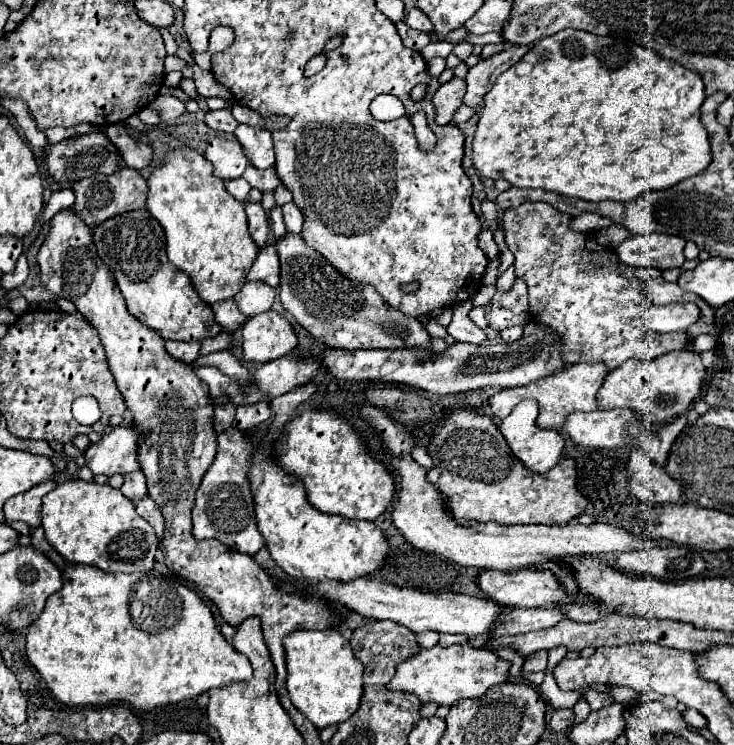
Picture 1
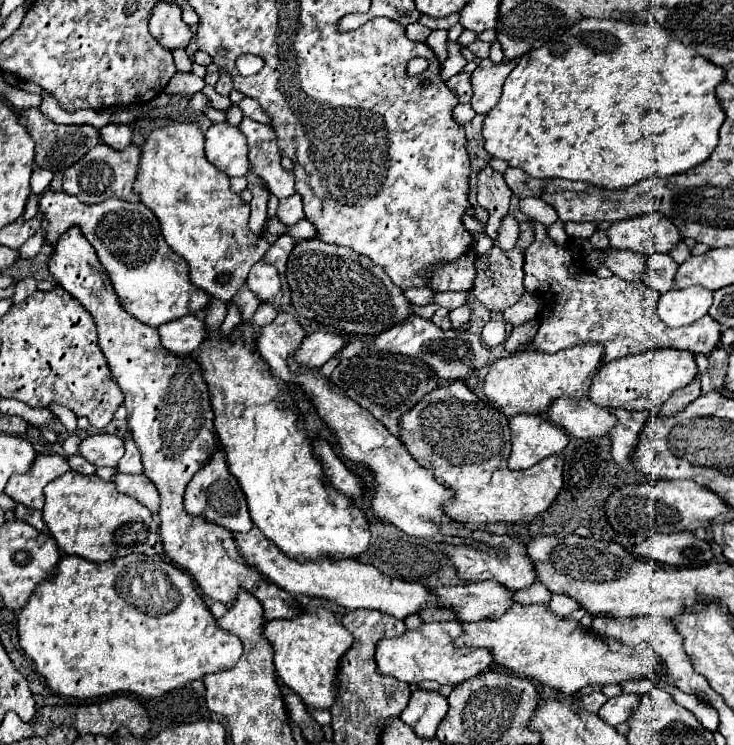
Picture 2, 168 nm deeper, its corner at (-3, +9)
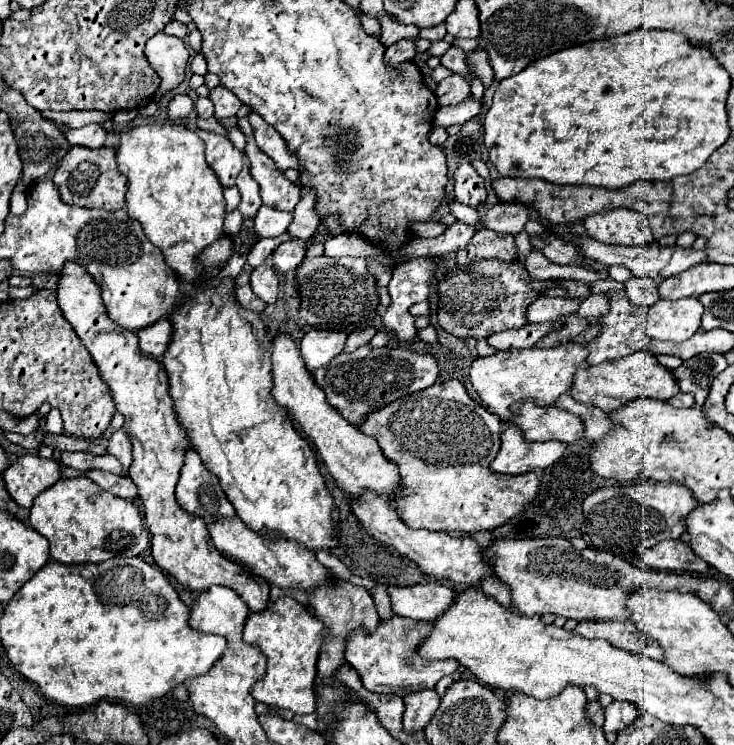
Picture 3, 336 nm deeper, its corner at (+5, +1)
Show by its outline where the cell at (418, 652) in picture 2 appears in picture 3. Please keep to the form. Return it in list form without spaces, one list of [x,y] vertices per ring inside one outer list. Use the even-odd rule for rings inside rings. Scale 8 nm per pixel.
[[[393,616],[389,622],[381,622],[375,634],[355,630],[347,642],[347,662],[361,676],[367,690],[379,694],[411,694],[425,688],[433,688],[443,676],[457,672],[461,666],[457,660],[427,660],[419,656],[417,644],[423,644],[427,634],[431,634],[431,622],[417,622],[403,616]]]

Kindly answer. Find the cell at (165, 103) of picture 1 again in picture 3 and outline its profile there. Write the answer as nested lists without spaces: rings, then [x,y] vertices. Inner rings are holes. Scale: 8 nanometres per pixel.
[[[197,118],[197,128],[207,130],[207,132],[217,132],[217,134],[227,134],[227,132],[225,132],[225,128],[219,124],[219,120],[217,120],[217,118],[209,118],[209,120]]]

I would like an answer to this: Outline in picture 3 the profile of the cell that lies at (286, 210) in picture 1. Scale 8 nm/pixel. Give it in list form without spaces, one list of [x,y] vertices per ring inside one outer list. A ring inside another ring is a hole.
[[[261,206],[257,216],[255,216],[255,232],[265,238],[265,236],[281,236],[289,224],[293,220],[293,214],[291,212],[283,212],[283,210],[275,210],[275,208],[267,208],[267,206]]]

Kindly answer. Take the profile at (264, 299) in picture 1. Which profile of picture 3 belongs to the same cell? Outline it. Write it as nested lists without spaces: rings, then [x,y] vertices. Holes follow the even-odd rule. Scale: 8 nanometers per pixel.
[[[261,264],[261,266],[253,268],[253,272],[251,272],[251,290],[265,304],[273,304],[277,300],[277,286],[279,286],[279,280],[277,280],[271,266]]]

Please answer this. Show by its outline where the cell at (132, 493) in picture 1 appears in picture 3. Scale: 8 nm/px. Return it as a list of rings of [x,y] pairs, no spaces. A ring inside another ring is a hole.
[[[117,430],[111,438],[109,438],[109,446],[107,446],[109,454],[115,454],[117,460],[123,464],[123,474],[127,474],[129,466],[131,466],[131,440],[123,430]]]

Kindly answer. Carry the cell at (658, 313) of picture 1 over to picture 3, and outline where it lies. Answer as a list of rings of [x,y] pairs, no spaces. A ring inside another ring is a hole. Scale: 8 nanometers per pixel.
[[[695,296],[675,302],[661,298],[647,310],[645,332],[649,338],[683,342],[697,332],[701,326],[701,316],[703,304],[699,304],[699,298]]]

